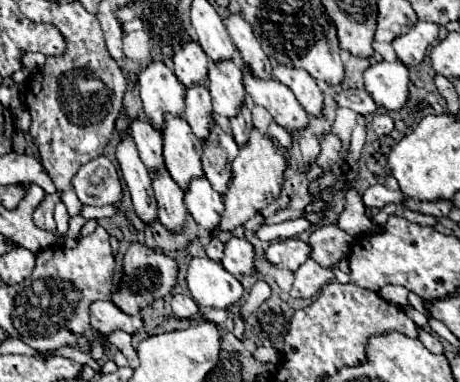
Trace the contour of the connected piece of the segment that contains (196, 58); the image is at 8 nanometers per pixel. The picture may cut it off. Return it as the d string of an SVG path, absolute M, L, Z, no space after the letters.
M186 41L176 53L174 53L174 73L184 85L192 83L204 83L208 73L208 57L202 51L202 47L194 41Z

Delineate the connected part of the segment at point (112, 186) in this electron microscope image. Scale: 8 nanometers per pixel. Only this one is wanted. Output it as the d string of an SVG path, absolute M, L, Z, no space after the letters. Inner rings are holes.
M104 155L88 161L86 165L80 167L80 171L74 175L72 179L72 187L78 195L78 199L84 205L94 205L94 207L102 207L102 205L114 205L118 201L122 201L122 183L118 179L118 171L112 165L112 161ZM96 167L106 167L110 177L106 181L102 181L100 185L90 185L88 177L94 173Z

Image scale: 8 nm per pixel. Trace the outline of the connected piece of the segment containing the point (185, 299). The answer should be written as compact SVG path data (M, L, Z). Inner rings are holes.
M174 295L172 311L178 319L186 319L186 317L192 317L198 313L198 305L190 295Z

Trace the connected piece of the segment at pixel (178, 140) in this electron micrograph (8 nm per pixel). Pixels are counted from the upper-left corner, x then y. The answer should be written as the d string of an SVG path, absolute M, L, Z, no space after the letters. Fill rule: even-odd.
M164 113L164 129L162 129L162 141L164 141L164 163L174 181L186 189L190 183L190 177L202 175L202 141L192 133L186 119L176 117L172 113Z

